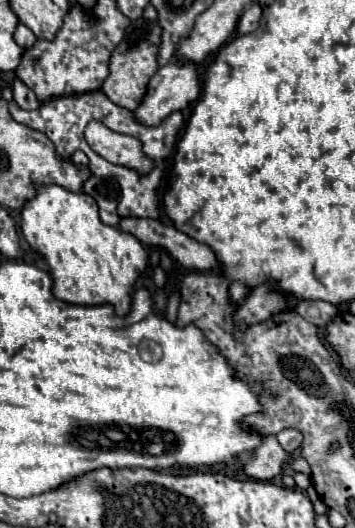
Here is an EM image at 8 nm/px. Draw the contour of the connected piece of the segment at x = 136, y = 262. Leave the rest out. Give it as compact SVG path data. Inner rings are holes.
M35 185L35 197L25 201L25 205L19 211L21 217L21 233L29 247L39 253L47 265L51 267L51 275L55 281L55 295L67 303L73 305L113 305L115 313L123 317L131 309L131 291L137 281L137 275L141 275L147 267L147 251L143 243L133 237L131 233L121 231L119 227L111 227L101 223L97 201L89 197L87 193L73 193L59 185Z

